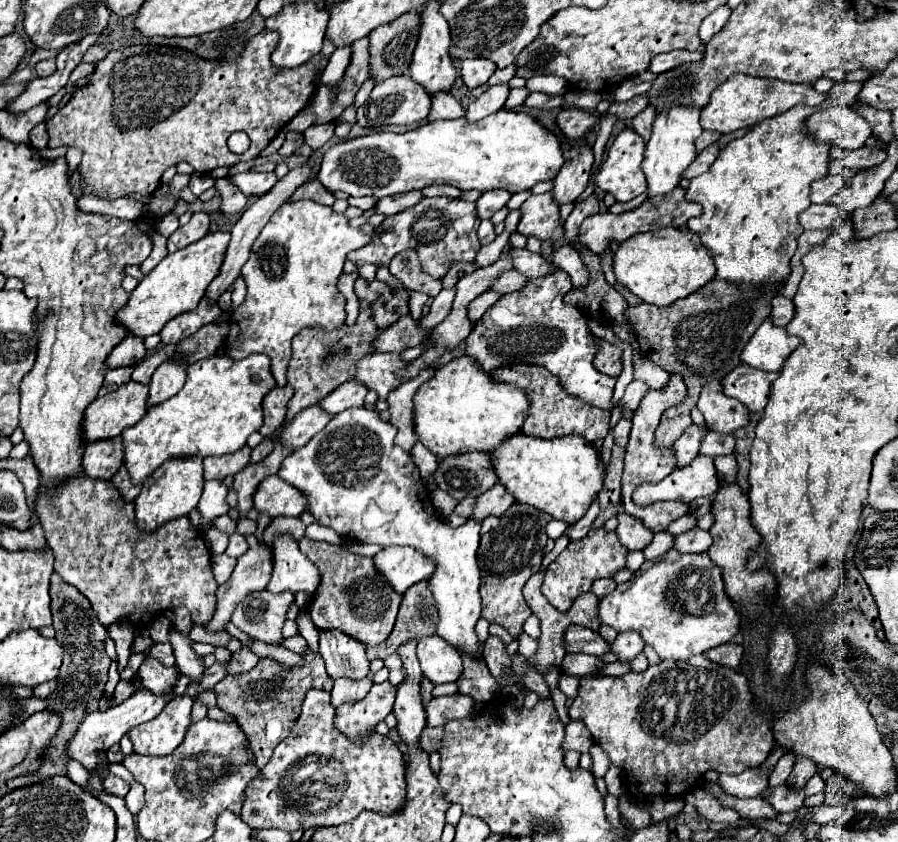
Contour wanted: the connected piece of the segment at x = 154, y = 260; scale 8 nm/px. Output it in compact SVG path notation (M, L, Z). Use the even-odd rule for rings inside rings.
M152 232L150 236L152 236L152 240L154 240L154 248L152 248L150 256L140 264L140 270L142 270L144 274L148 274L148 272L168 254L168 250L166 250L166 238L164 238L162 234L158 234L158 232Z

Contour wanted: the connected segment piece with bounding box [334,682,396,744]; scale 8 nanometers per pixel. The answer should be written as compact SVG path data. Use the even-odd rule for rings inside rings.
M390 682L372 684L370 692L362 704L346 702L336 708L334 728L342 732L348 740L360 744L376 730L376 724L382 722L390 712L396 698L396 686Z

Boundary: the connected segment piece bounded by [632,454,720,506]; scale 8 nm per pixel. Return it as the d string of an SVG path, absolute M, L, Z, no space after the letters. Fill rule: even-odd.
M698 454L692 464L676 468L658 484L640 484L632 492L632 502L648 506L660 500L692 502L696 498L710 498L718 492L720 476L714 468L714 458Z

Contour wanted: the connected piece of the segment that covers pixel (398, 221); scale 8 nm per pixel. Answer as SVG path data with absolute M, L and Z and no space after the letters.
M424 198L420 204L396 214L388 216L380 228L380 232L368 246L354 250L348 254L348 260L354 262L358 268L362 264L376 264L376 266L388 266L390 260L402 252L402 250L416 250L422 270L430 274L432 278L442 280L444 274L450 268L450 262L454 260L466 260L472 262L476 258L476 252L480 250L480 240L476 236L476 204L464 202L460 198Z

